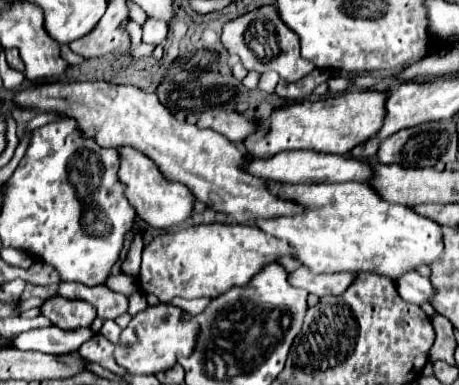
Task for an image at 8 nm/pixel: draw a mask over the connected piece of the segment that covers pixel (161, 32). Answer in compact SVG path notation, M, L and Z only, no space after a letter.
M147 16L141 30L143 30L143 42L151 42L151 44L161 44L169 32L169 28L167 28L167 24L163 24L163 20L157 20L151 16Z

